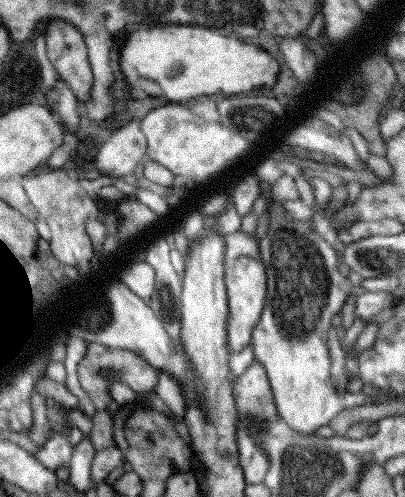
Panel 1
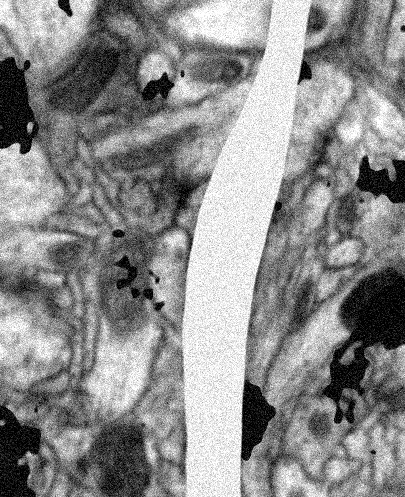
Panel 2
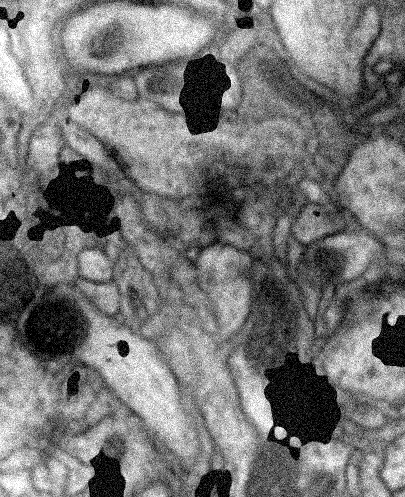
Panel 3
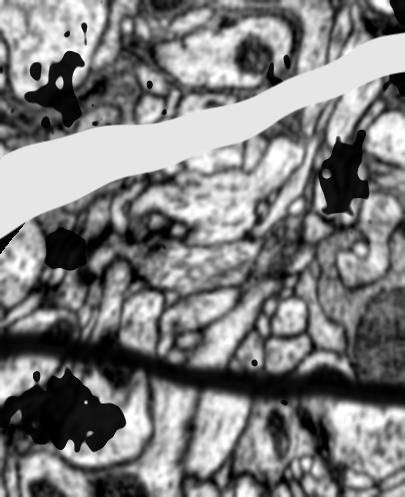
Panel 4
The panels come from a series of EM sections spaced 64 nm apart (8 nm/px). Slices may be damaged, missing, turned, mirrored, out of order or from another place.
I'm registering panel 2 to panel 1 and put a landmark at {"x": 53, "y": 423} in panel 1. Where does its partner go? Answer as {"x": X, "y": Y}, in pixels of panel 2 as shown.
{"x": 404, "y": 410}

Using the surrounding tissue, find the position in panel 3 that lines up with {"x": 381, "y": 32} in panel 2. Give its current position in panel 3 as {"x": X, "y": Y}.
{"x": 28, "y": 73}

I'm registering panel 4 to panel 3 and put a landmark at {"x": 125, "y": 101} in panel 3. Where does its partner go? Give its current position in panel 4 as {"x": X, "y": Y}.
{"x": 255, "y": 153}

